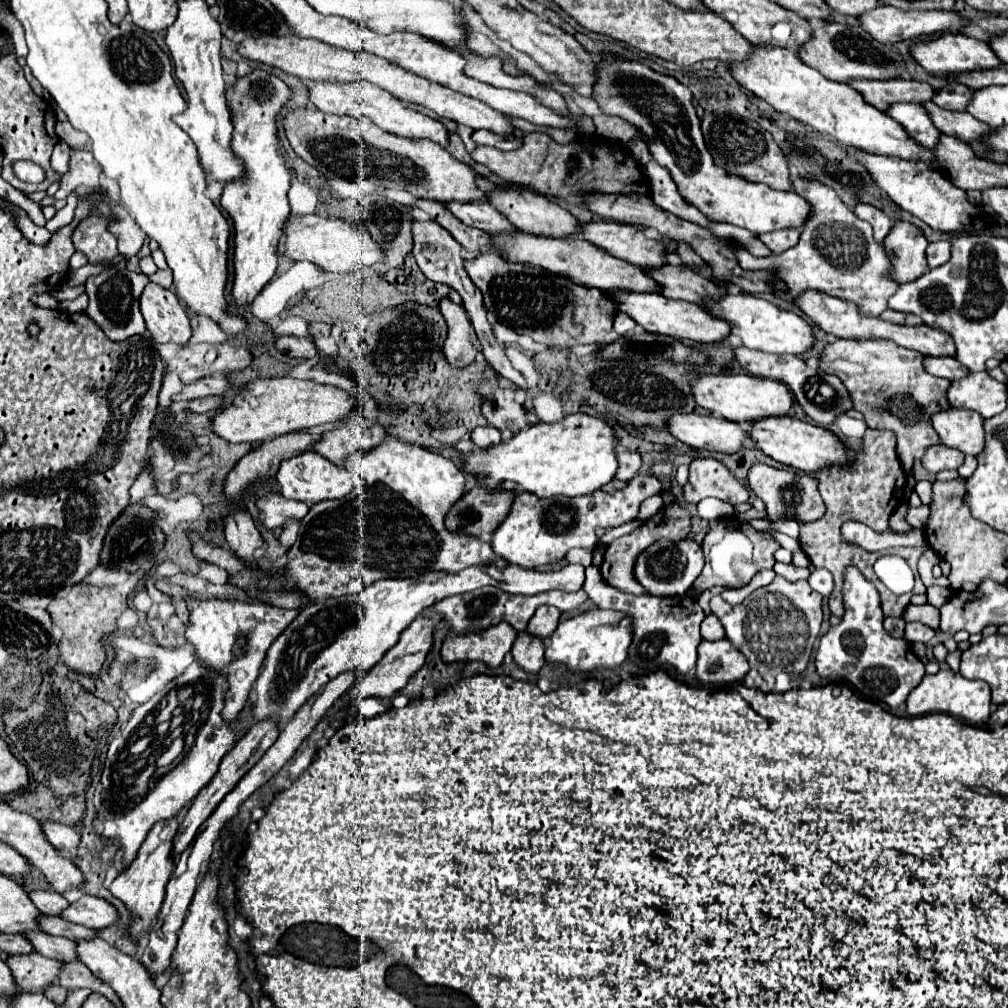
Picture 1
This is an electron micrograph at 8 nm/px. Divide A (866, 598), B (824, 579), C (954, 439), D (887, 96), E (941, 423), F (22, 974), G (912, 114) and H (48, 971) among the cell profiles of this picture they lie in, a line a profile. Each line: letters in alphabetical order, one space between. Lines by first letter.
A
B
C E
D
F H
G

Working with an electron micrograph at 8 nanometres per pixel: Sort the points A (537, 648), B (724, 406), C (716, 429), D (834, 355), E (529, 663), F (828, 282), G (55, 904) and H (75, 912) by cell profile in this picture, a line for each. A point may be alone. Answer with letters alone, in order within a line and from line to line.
A E
B
C
D
F
G
H

